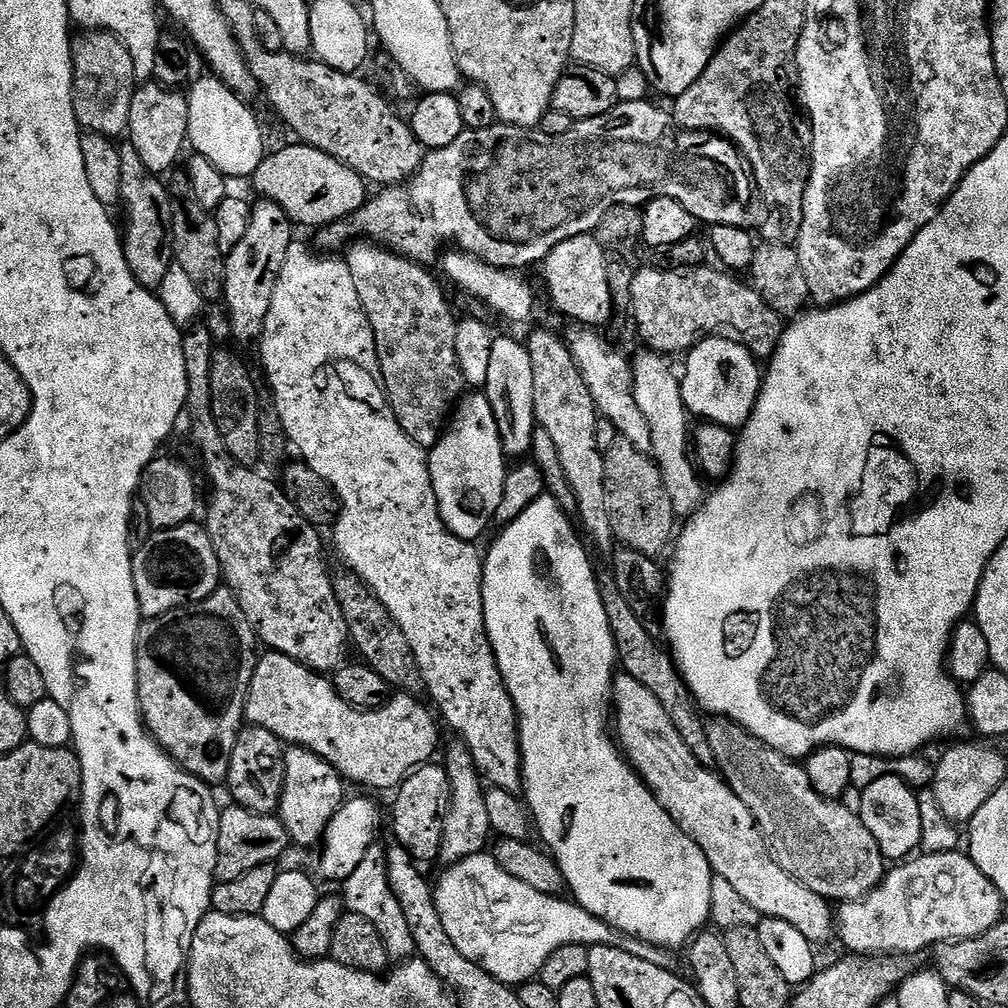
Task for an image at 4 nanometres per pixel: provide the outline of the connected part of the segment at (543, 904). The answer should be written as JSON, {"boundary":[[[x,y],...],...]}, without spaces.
{"boundary":[[[495,855],[471,856],[457,864],[447,865],[443,871],[440,881],[435,881],[434,884],[438,914],[442,914],[442,926],[446,926],[446,934],[450,934],[450,942],[458,946],[458,951],[466,954],[470,962],[482,966],[486,974],[498,978],[498,982],[509,986],[519,986],[528,980],[537,979],[542,966],[546,966],[546,958],[550,958],[554,950],[571,944],[614,946],[618,950],[626,950],[626,954],[634,954],[634,958],[643,958],[645,962],[651,962],[653,966],[662,966],[662,970],[670,970],[674,973],[681,971],[681,957],[679,960],[676,957],[679,955],[673,949],[660,948],[657,944],[644,942],[637,936],[626,934],[602,922],[602,918],[590,914],[571,899],[538,894],[538,890],[526,886],[526,882],[518,882],[518,878],[506,874],[506,870],[498,866]]]}

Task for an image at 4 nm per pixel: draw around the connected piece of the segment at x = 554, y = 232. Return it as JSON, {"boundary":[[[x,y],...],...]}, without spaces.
{"boundary":[[[625,99],[617,104],[614,110],[610,110],[598,118],[575,121],[571,130],[567,134],[561,134],[559,138],[550,138],[550,134],[539,130],[519,128],[513,124],[501,124],[499,122],[486,130],[478,130],[477,132],[465,130],[456,141],[450,142],[450,146],[431,149],[425,155],[420,171],[411,180],[377,191],[380,193],[377,196],[375,193],[354,215],[347,216],[336,224],[329,224],[326,228],[319,229],[320,244],[324,247],[321,249],[336,250],[332,248],[340,247],[343,249],[349,243],[348,236],[356,236],[352,238],[371,240],[381,246],[391,248],[392,251],[400,253],[401,256],[407,256],[410,260],[417,260],[419,264],[432,266],[435,260],[437,263],[438,257],[441,255],[442,247],[440,248],[440,244],[446,243],[447,240],[453,240],[456,243],[453,245],[457,249],[473,253],[479,260],[484,260],[495,268],[524,270],[520,268],[528,268],[531,264],[539,265],[550,254],[550,250],[554,250],[554,246],[567,244],[575,236],[587,236],[595,233],[604,215],[612,208],[640,208],[658,198],[674,198],[678,202],[682,202],[682,206],[686,206],[686,210],[690,210],[690,214],[694,214],[694,218],[701,225],[721,224],[722,226],[748,228],[752,220],[754,177],[744,157],[740,155],[740,149],[731,140],[719,134],[690,132],[686,128],[681,128],[676,123],[676,118],[671,111],[664,109],[663,112],[656,104],[647,104],[644,100],[627,100]]]}

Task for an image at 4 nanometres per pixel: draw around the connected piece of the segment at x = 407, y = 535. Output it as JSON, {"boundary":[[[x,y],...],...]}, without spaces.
{"boundary":[[[293,242],[286,254],[286,262],[282,262],[282,274],[278,274],[278,282],[274,286],[274,298],[270,298],[270,314],[266,314],[260,352],[264,355],[264,372],[268,375],[271,395],[276,401],[276,409],[282,418],[282,426],[286,430],[291,447],[300,451],[299,459],[308,465],[314,474],[318,474],[336,491],[340,499],[340,515],[336,517],[336,548],[345,560],[347,567],[355,572],[366,587],[390,610],[390,616],[406,634],[406,642],[410,642],[410,650],[414,650],[414,658],[420,667],[427,695],[432,695],[431,703],[435,711],[442,717],[443,723],[457,732],[459,739],[472,751],[476,759],[476,769],[489,785],[507,792],[519,793],[524,783],[524,767],[520,757],[520,721],[516,715],[516,707],[504,685],[502,674],[498,670],[498,662],[494,650],[490,646],[490,638],[486,630],[484,603],[482,602],[482,582],[484,581],[484,556],[476,549],[477,545],[470,540],[458,538],[442,522],[442,514],[438,506],[438,498],[434,494],[434,486],[428,469],[428,452],[419,448],[402,430],[400,420],[392,404],[388,401],[388,393],[384,390],[384,382],[380,378],[380,363],[376,353],[376,343],[370,322],[362,310],[362,302],[358,298],[358,290],[354,286],[354,278],[350,278],[350,270],[343,259],[335,260],[335,255],[320,254],[315,256],[308,244]]]}

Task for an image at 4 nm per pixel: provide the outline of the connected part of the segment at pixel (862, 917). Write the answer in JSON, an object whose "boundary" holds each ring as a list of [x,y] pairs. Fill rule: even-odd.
{"boundary":[[[963,851],[920,854],[907,862],[897,863],[884,873],[884,881],[860,900],[849,900],[839,905],[834,920],[838,925],[838,940],[848,947],[847,951],[862,956],[891,956],[913,954],[923,948],[931,949],[937,944],[953,940],[978,938],[1005,919],[1006,902],[1000,891],[974,866],[972,857]]]}

